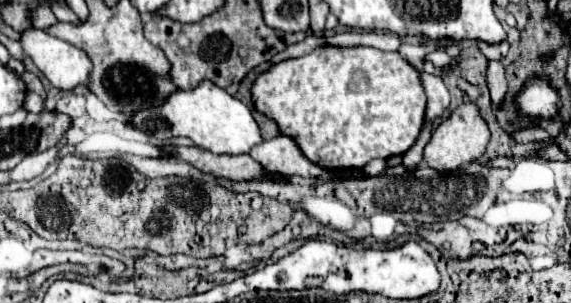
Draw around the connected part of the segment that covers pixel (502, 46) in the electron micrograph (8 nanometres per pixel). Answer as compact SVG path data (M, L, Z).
M479 43L479 49L481 49L481 53L483 53L487 59L495 59L495 61L499 61L499 59L503 59L503 57L507 55L509 45L507 45L507 43L499 43L499 45Z

